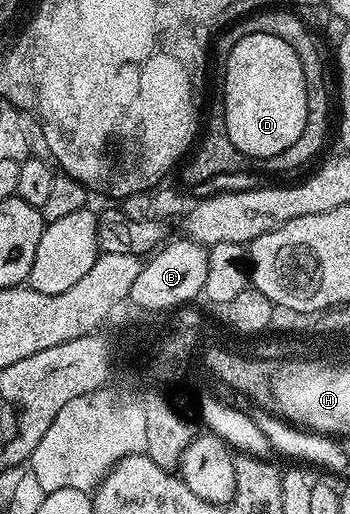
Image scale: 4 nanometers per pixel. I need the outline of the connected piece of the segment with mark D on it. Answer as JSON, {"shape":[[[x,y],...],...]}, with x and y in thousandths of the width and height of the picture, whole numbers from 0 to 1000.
{"shape":[[[726,64],[691,72],[637,117],[640,226],[657,274],[700,305],[751,313],[829,290],[874,243],[874,158],[851,103],[806,72]]]}

